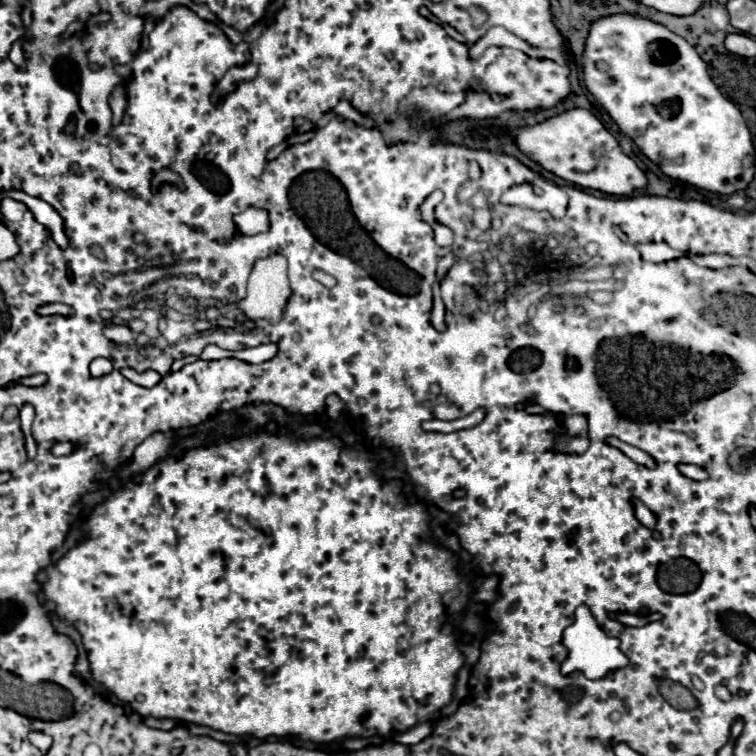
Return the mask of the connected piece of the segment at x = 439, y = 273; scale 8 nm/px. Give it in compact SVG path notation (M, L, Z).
M448 253L442 257L437 265L436 278L441 280L447 274L451 266L454 264L455 260L456 259L453 253Z

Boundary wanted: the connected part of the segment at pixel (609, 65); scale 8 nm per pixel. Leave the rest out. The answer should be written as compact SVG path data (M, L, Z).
M631 14L605 16L593 22L583 54L583 74L589 92L609 112L621 132L627 134L649 160L659 164L669 178L719 194L745 190L753 180L755 148L747 122L739 108L729 102L709 78L707 64L699 58L695 48L669 28Z

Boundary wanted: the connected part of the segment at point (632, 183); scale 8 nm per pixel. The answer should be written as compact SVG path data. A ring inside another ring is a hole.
M563 112L541 124L511 130L509 134L521 152L571 184L593 188L611 196L629 196L647 186L645 172L621 152L613 134L591 112Z

